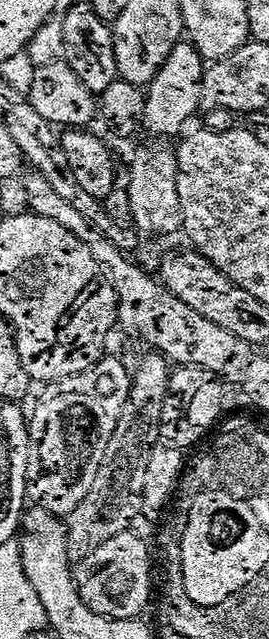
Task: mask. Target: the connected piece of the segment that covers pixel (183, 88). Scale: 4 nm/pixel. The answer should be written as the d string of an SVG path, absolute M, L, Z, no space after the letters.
M181 42L173 48L158 74L147 85L144 98L143 131L152 136L181 135L180 127L200 112L200 84L204 80L205 63L197 55L195 48L187 42Z

